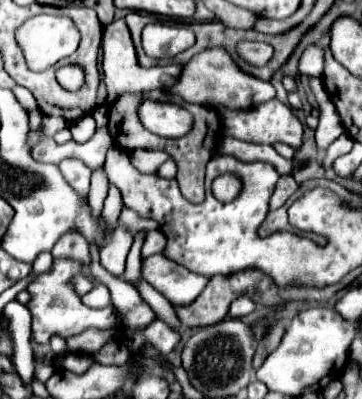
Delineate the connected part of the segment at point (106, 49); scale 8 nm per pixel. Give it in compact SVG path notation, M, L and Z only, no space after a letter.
M115 20L103 30L101 68L103 68L103 82L107 86L107 100L109 102L123 96L125 92L149 92L153 88L171 88L181 76L181 66L179 64L141 68L137 64L137 54L135 54L131 34L129 34L129 28L127 28L125 20Z

